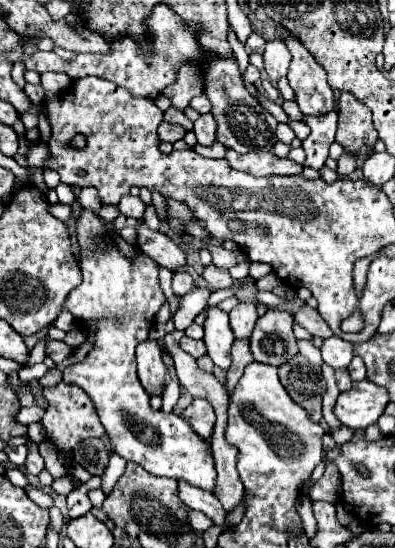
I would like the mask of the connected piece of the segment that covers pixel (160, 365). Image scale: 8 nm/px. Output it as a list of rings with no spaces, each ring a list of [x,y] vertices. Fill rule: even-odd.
[[[145,340],[137,346],[137,374],[147,394],[163,396],[167,368],[157,340]]]

